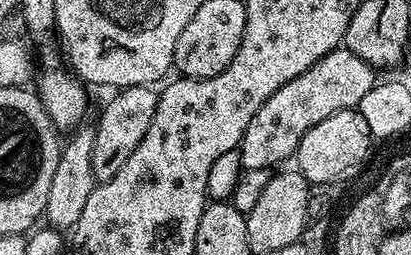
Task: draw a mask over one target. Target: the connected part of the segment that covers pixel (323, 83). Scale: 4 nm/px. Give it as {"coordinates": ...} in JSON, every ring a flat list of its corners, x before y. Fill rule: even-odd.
{"coordinates":[[339,49,320,57,312,69,304,69,300,77,292,77,288,85,276,89,276,93,272,93,272,97,268,97,268,101,256,111,239,144,243,168,269,170,282,165,277,163,284,162,289,155,291,158,297,152,304,133,308,133,312,125,320,125,320,121,324,121,324,117,332,117,332,113,357,108,364,93,374,88,374,75,375,68,348,50]]}

